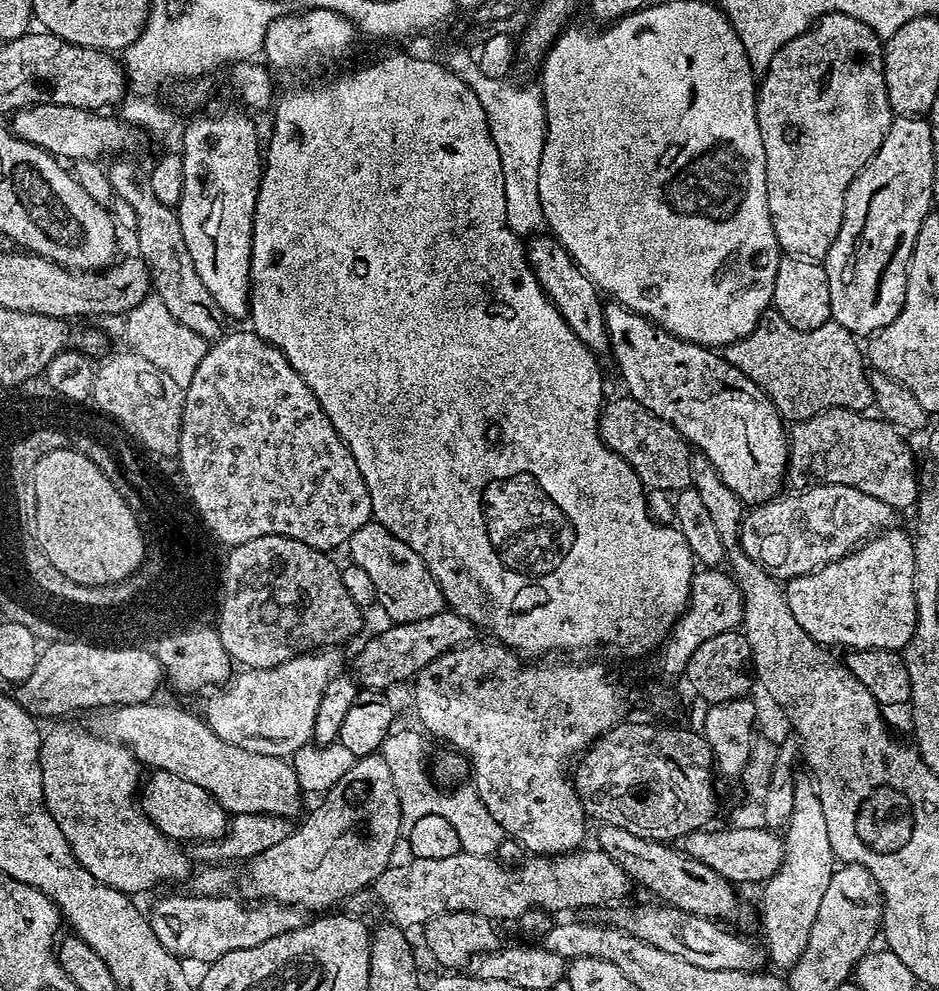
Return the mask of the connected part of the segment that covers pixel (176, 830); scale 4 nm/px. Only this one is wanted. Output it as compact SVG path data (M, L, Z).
M156 770L151 775L142 784L142 807L144 814L163 835L175 842L197 842L218 839L227 831L229 813L210 793L202 790L202 786L186 782L186 778L178 778L178 774L169 772Z

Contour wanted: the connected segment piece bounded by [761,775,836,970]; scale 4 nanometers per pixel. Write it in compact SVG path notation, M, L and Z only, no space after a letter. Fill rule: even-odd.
M807 775L800 776L792 784L792 812L787 813L788 823L783 831L783 862L779 870L764 882L762 892L762 920L764 922L764 946L769 961L791 969L801 957L818 914L830 878L836 869L836 859L826 827L826 814L822 814L822 802L816 785Z

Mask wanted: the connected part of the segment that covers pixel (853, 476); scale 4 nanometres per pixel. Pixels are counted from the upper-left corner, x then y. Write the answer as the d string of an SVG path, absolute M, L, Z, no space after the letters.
M832 408L809 420L793 423L788 441L787 483L793 484L791 487L796 490L803 490L813 484L854 486L854 490L862 490L862 494L870 494L870 498L878 498L878 502L886 502L886 506L894 510L911 509L918 499L916 464L912 461L912 452L904 445L905 437L893 424L875 415L868 415L872 414L852 412L848 408Z

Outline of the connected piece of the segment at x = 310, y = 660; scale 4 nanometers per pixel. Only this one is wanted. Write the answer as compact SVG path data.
M339 647L305 652L273 668L244 668L211 693L202 719L208 729L247 752L288 758L309 743L314 714L322 702L322 690L340 671L344 656Z

